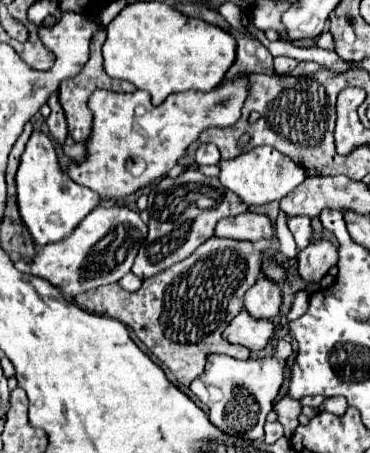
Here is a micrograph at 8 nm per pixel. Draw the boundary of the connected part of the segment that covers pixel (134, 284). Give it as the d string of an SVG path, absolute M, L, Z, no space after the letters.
M126 273L126 275L118 281L118 285L120 285L124 291L128 289L128 293L134 293L134 291L138 291L138 289L140 289L142 281L140 281L134 273Z

